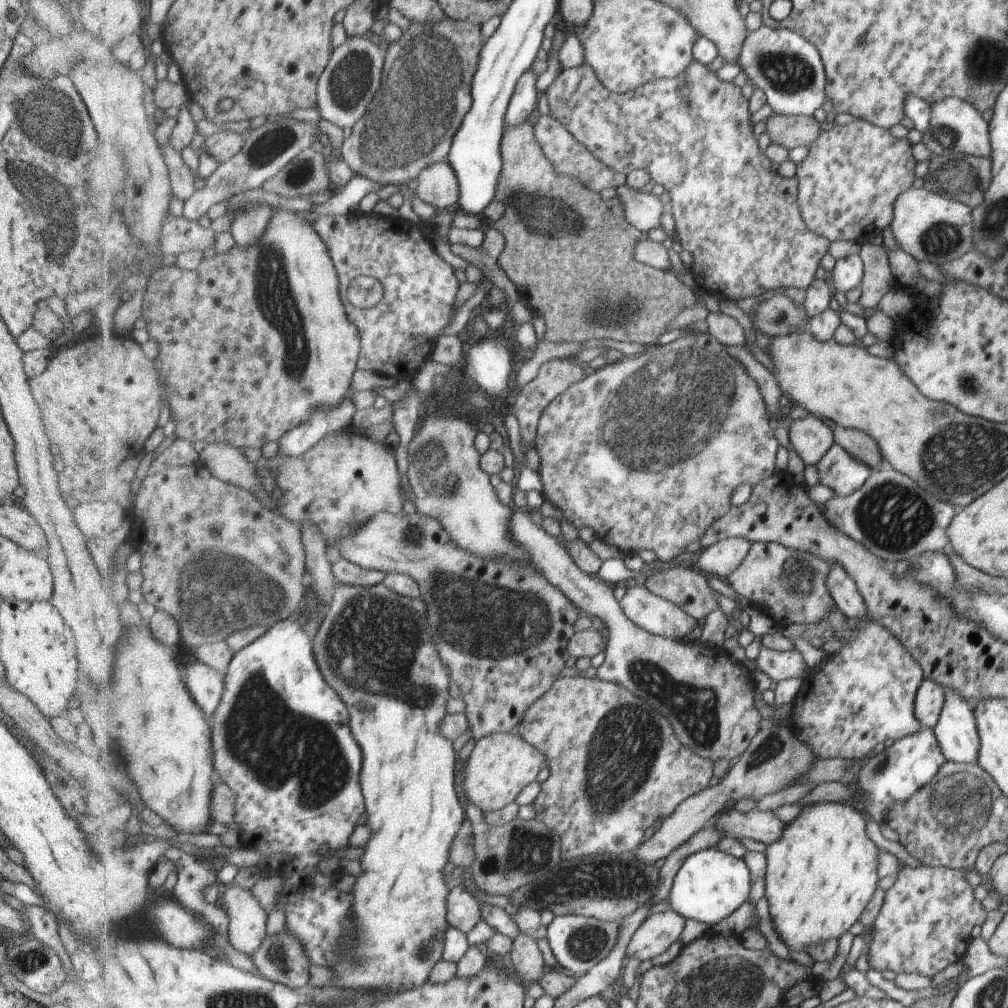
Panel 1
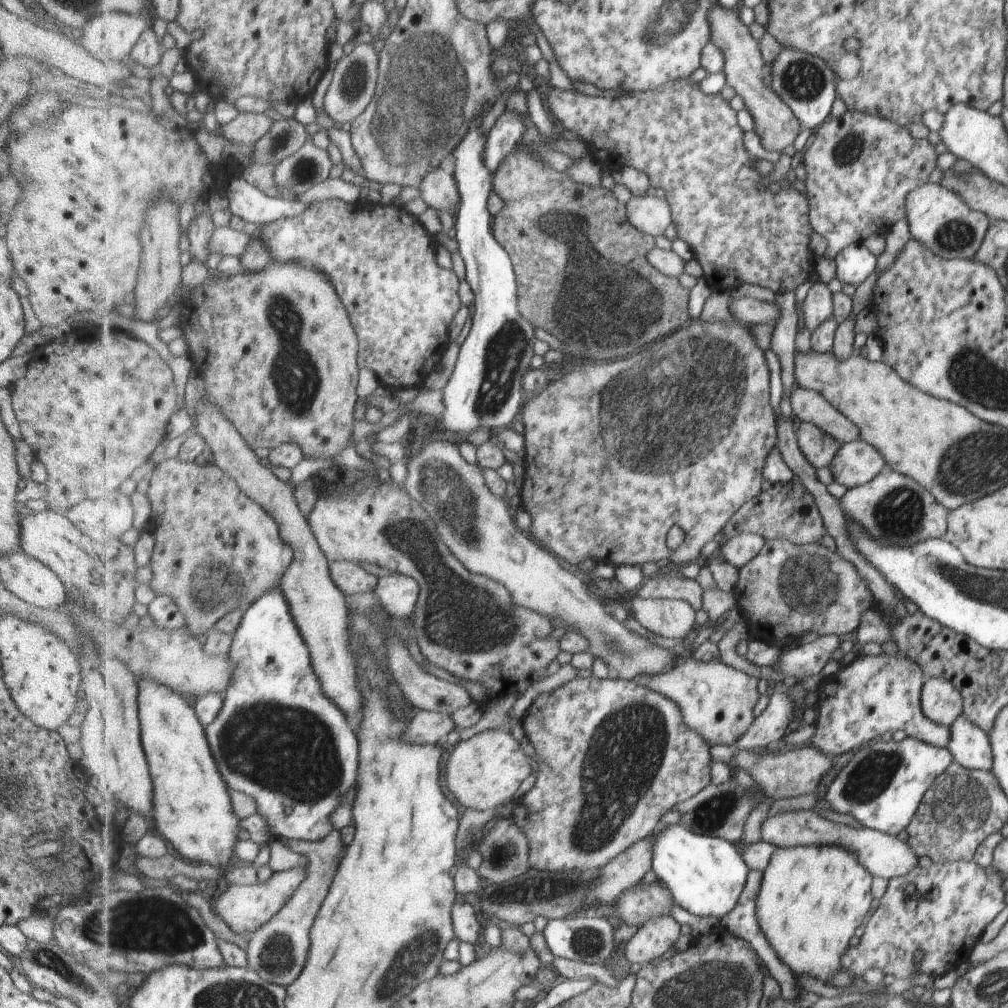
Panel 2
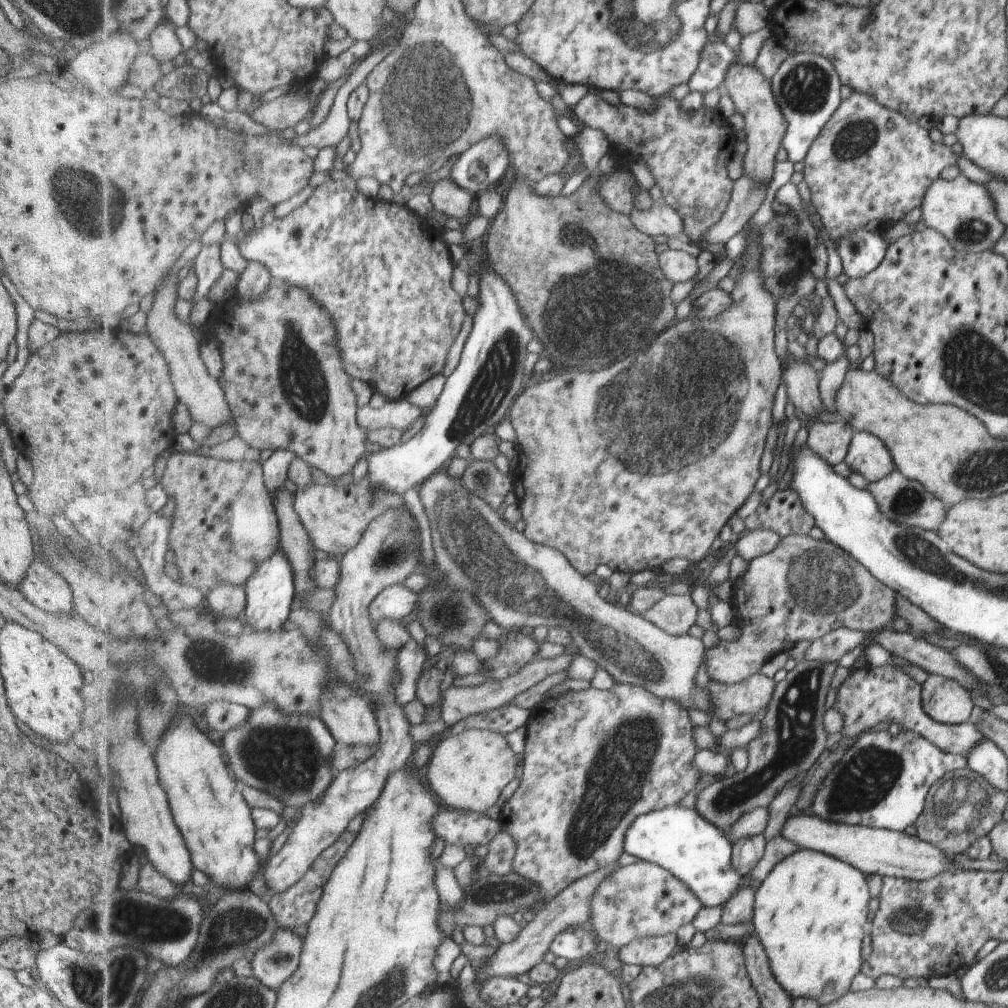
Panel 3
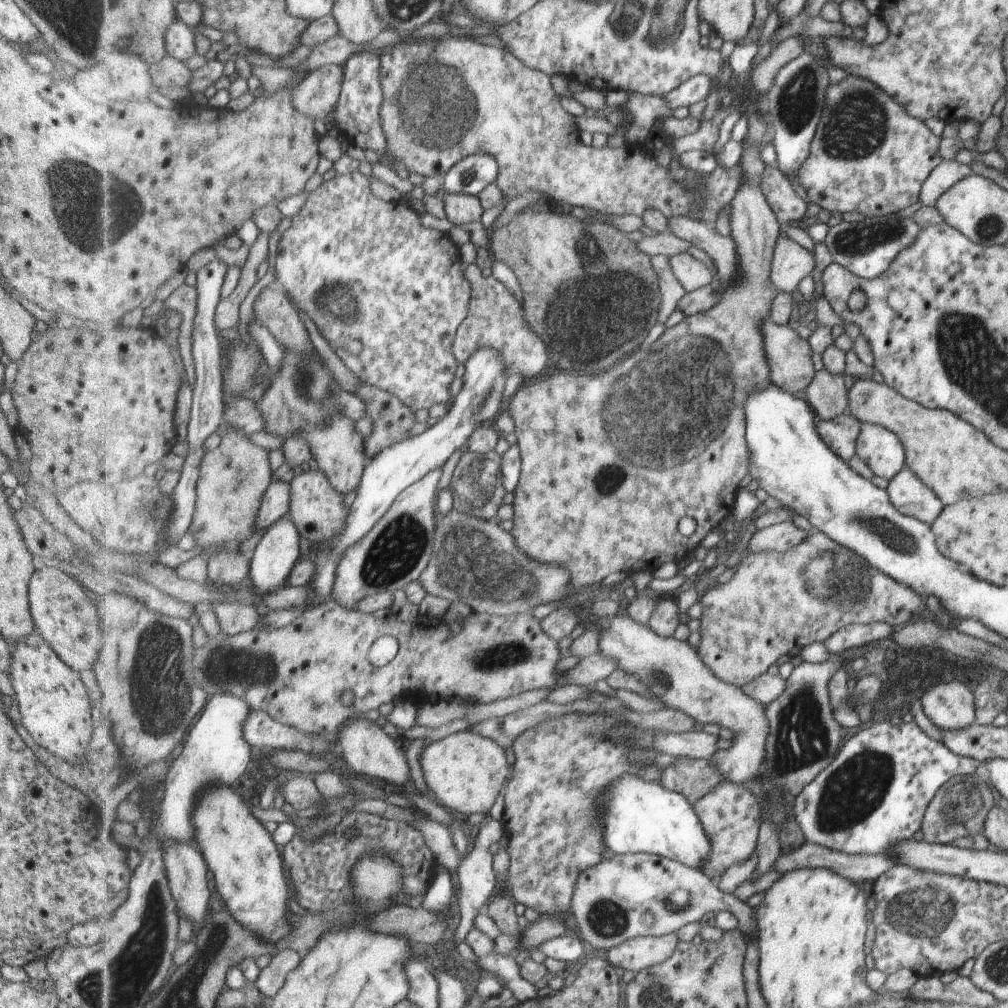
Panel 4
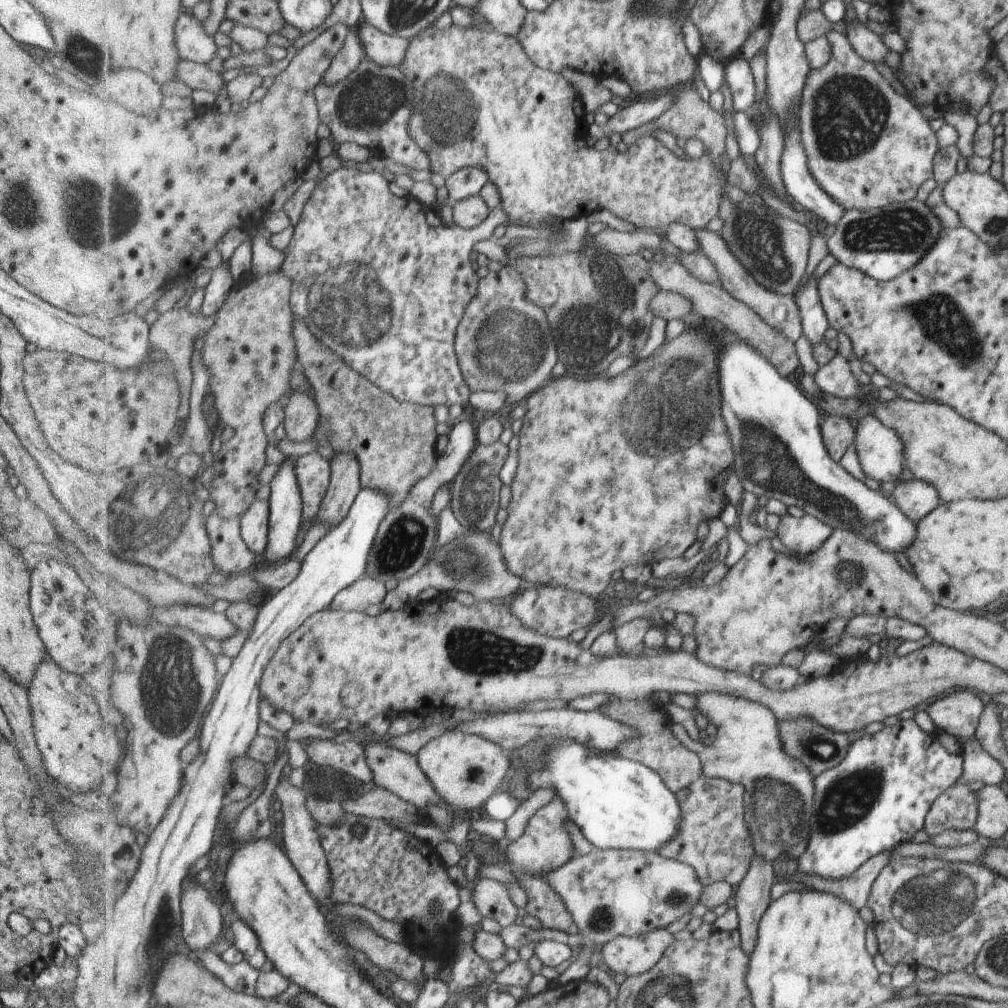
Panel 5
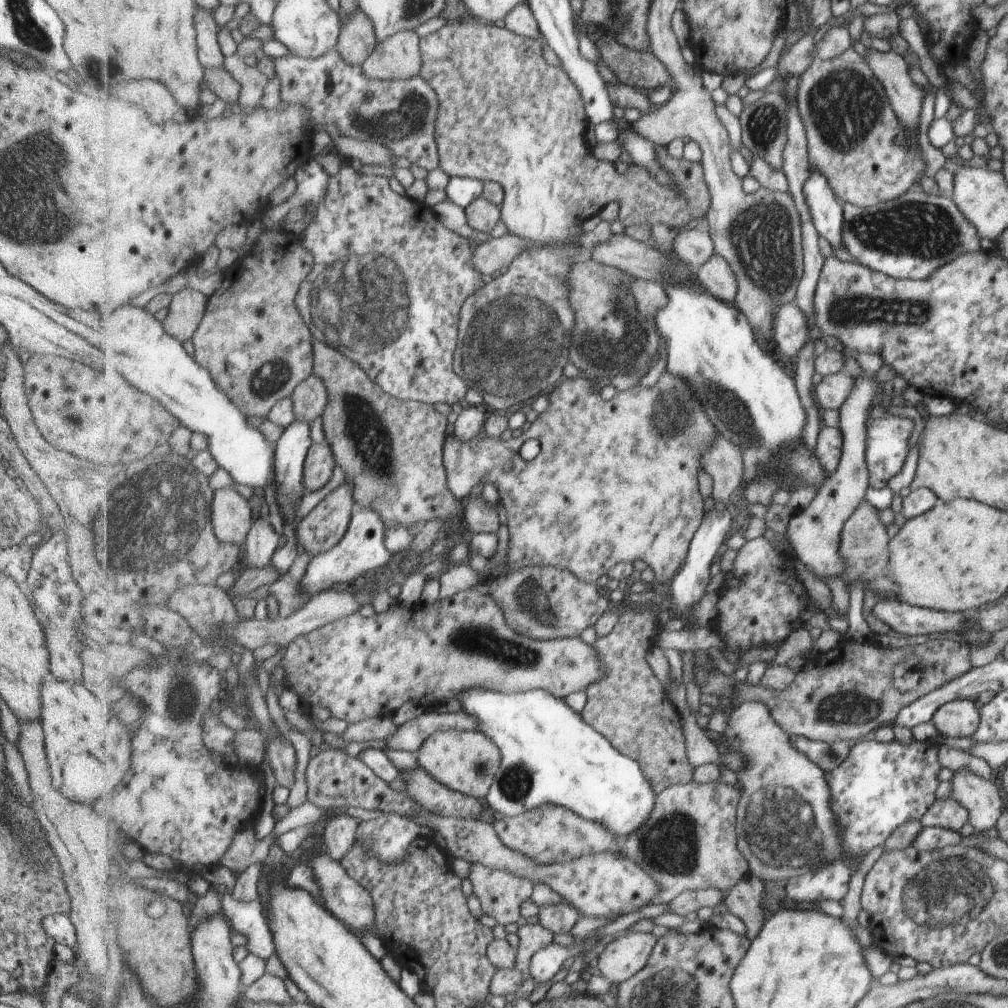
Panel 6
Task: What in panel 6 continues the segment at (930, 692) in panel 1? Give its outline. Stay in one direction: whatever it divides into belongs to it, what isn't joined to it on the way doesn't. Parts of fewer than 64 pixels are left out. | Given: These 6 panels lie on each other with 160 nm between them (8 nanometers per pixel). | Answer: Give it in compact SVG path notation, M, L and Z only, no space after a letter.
M963 698L939 706L931 718L931 723L938 736L951 739L966 738L971 737L979 726L979 716L971 699Z

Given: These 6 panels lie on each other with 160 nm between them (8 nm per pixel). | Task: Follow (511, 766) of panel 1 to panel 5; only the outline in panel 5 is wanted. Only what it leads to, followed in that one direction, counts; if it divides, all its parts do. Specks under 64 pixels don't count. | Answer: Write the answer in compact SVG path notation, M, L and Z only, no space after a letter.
M449 731L431 739L417 754L421 769L433 782L437 794L449 805L469 813L486 807L489 798L510 779L508 752L477 734Z

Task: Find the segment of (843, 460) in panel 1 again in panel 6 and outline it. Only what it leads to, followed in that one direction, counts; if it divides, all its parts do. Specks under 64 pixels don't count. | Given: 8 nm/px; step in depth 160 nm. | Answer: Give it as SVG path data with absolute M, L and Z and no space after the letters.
M884 413L866 422L868 486L882 489L883 484L895 476L907 456L905 444L911 434L913 422Z

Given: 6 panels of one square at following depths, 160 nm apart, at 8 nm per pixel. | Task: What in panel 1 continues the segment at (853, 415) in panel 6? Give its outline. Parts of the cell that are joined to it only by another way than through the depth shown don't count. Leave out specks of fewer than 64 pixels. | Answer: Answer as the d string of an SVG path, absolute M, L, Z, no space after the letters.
M741 537L720 540L716 545L701 550L696 564L709 577L727 581L744 564L752 544L750 540Z

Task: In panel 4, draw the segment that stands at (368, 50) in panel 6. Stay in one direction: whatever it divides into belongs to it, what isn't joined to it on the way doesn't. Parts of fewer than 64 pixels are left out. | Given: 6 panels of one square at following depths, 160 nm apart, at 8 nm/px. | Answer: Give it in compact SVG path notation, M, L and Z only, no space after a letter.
M341 63L325 65L311 74L293 90L295 108L316 121L329 122L341 95L343 74L345 66Z

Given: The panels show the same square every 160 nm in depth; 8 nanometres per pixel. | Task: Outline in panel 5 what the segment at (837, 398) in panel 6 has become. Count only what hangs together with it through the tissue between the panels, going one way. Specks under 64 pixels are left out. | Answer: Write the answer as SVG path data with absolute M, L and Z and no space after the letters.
M838 353L828 364L819 367L813 381L821 392L841 399L859 397L863 392L863 386L857 383L849 370L848 361Z

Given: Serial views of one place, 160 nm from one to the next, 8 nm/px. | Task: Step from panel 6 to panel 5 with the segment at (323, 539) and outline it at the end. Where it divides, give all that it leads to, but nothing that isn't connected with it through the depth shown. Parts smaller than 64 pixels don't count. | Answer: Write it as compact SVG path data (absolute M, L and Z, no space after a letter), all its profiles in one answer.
M335 452L330 463L333 478L316 521L334 529L348 517L363 487L360 482L361 464L353 452Z

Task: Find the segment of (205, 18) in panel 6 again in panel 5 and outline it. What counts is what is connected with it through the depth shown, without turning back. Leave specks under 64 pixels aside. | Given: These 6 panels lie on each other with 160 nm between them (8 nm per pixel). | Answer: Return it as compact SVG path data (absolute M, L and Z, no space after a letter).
M185 10L177 22L177 48L181 59L205 65L217 52L213 36L205 32L203 24L190 10Z

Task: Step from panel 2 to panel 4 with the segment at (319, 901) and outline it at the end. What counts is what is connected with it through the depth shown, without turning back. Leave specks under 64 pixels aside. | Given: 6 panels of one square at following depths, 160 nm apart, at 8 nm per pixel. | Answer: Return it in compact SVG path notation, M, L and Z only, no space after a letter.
M283 950L273 955L270 963L261 970L256 985L270 1000L280 992L288 975L299 966L300 955L293 950Z

